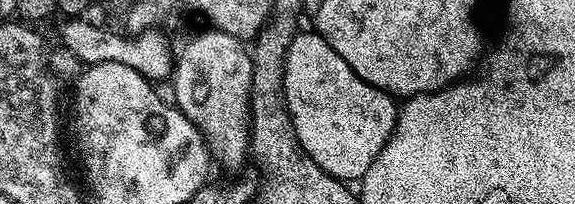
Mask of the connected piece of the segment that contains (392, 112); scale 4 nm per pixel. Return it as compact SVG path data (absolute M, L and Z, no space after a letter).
M314 31L296 32L283 66L287 110L307 158L338 181L358 182L393 135L400 110L396 98L365 83Z

